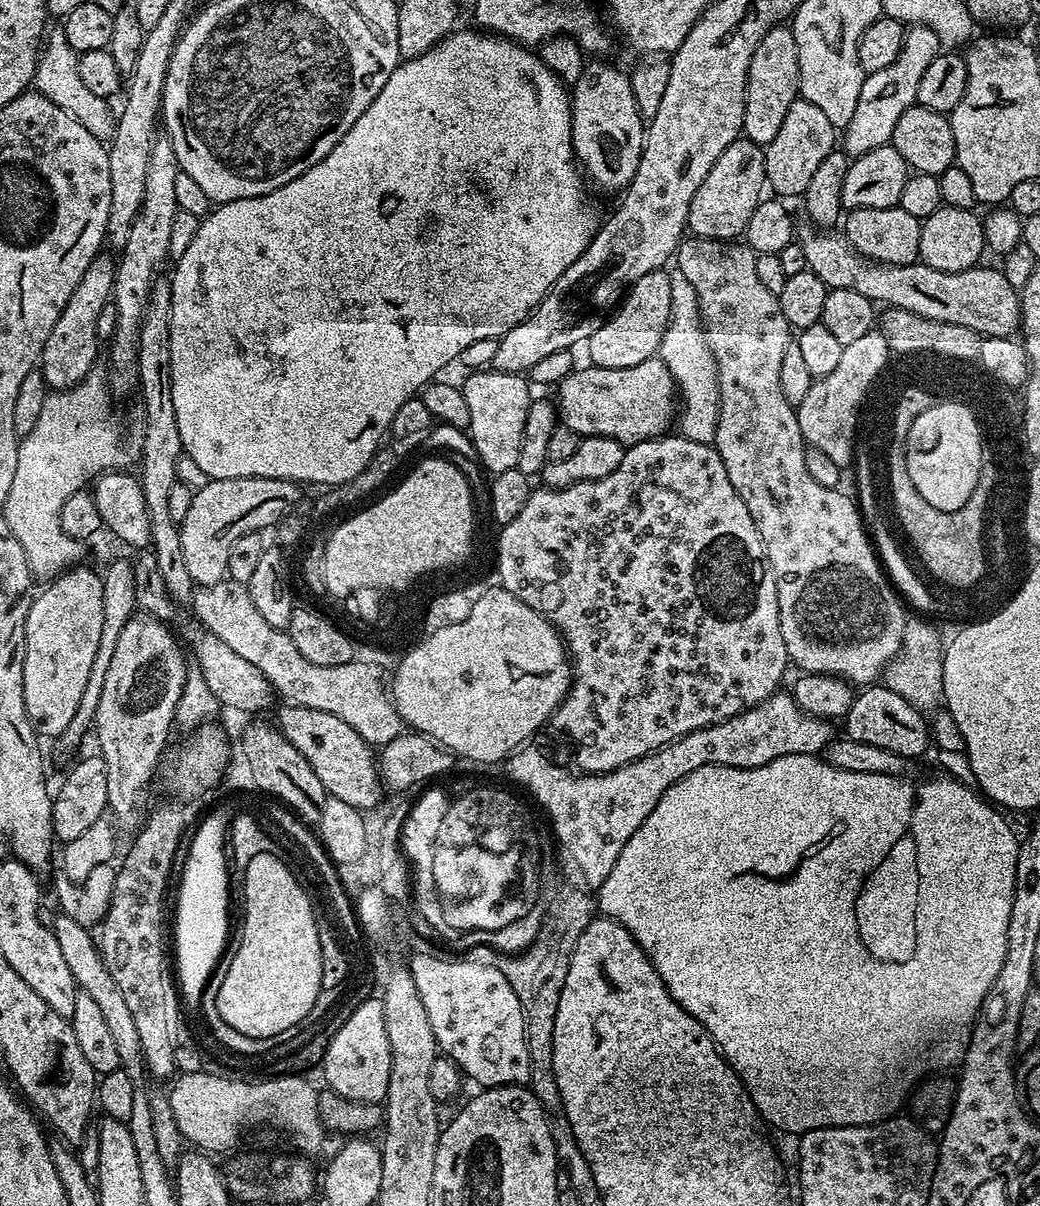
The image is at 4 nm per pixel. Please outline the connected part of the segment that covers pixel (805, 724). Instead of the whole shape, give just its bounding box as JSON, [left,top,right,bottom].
[506,690,834,890]

